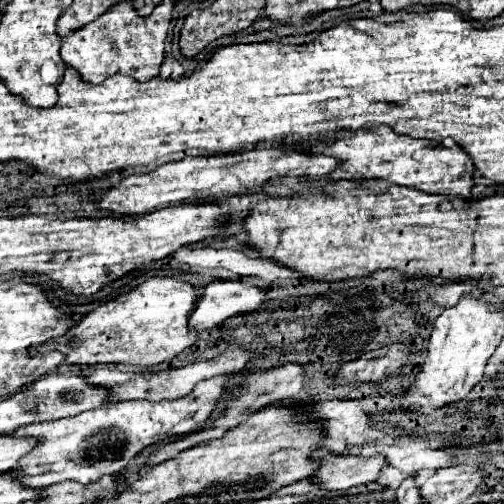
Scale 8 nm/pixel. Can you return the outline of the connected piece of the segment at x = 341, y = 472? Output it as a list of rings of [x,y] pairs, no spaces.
[[[322,448],[316,458],[324,458],[322,466],[312,476],[314,482],[326,490],[348,490],[358,484],[374,482],[384,470],[384,456],[344,456]]]

